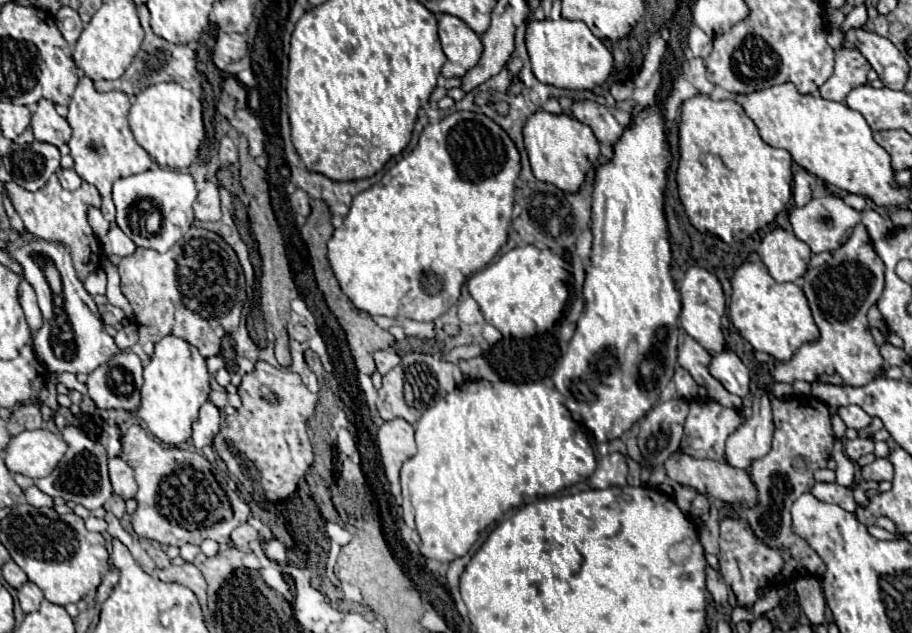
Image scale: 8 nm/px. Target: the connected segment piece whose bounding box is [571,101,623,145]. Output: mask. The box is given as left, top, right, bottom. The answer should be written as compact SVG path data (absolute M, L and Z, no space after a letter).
M573 101L571 105L573 117L585 125L589 125L599 141L605 141L607 145L613 145L621 133L623 127L615 121L611 111L595 101Z

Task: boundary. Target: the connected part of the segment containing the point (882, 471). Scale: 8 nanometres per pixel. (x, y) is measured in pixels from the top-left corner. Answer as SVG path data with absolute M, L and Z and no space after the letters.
M875 459L871 465L861 469L861 481L891 481L894 468L889 459Z

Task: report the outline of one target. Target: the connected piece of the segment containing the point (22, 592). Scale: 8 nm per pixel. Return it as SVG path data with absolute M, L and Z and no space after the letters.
M27 581L27 583L17 591L17 597L19 597L19 603L21 603L23 613L33 613L33 611L39 609L39 605L41 605L41 601L43 601L43 591L41 591L35 583Z

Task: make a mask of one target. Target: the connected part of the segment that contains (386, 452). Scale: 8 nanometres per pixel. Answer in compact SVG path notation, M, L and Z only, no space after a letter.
M393 419L383 423L377 431L377 445L379 445L385 475L391 485L391 493L399 499L401 495L399 469L403 461L411 459L417 453L413 425L409 425L405 419Z

